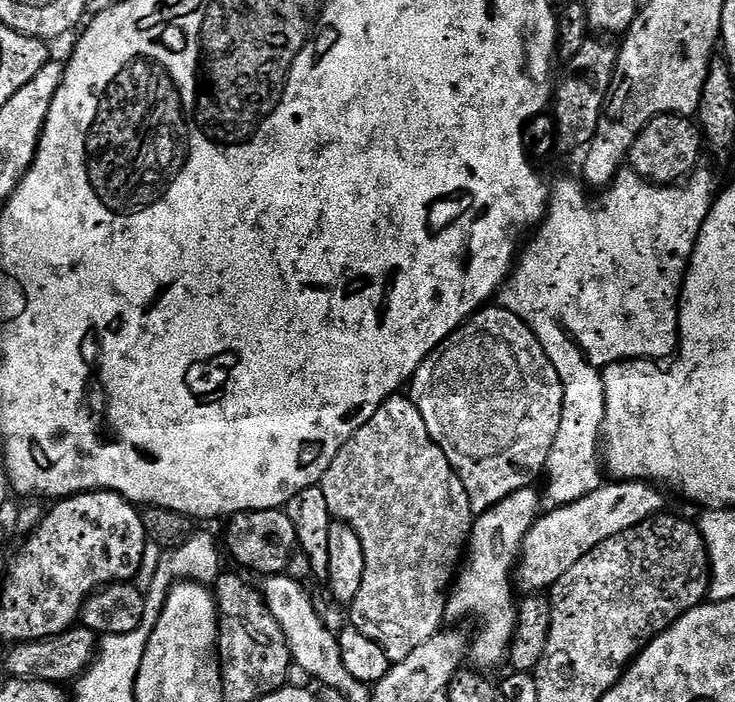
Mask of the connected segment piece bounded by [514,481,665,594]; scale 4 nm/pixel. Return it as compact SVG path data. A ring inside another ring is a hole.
M647 481L606 482L578 502L545 511L534 527L524 535L524 545L520 547L520 559L514 569L514 580L519 591L521 588L521 593L524 594L547 593L556 585L558 578L562 578L566 570L571 570L578 561L586 558L586 554L590 554L594 546L602 546L606 538L614 538L614 534L622 534L622 530L630 530L654 516L661 515L665 511L661 492L663 491L659 487Z

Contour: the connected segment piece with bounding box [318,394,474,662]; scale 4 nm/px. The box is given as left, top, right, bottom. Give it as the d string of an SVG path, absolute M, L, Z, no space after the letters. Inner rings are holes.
M397 394L391 396L386 402L382 402L382 406L378 406L378 410L374 413L374 418L370 418L370 422L366 422L366 426L359 428L348 439L346 446L342 446L338 450L334 462L330 462L318 487L322 490L322 494L326 494L326 506L330 506L333 521L349 524L354 530L354 534L358 534L358 538L362 542L362 554L366 554L366 570L362 573L362 587L358 589L358 598L354 598L354 602L350 605L351 627L366 634L366 638L370 638L378 646L382 646L382 650L386 652L386 658L390 662L406 659L414 650L418 650L418 646L422 646L422 642L426 642L431 636L435 636L437 632L441 631L443 624L440 623L446 620L448 595L453 587L454 577L457 575L458 565L461 563L468 536L472 533L474 513L458 474L450 466L446 454L442 454L440 447L430 438L430 434L426 430L426 422L422 422L422 414L418 410L416 401L407 395Z

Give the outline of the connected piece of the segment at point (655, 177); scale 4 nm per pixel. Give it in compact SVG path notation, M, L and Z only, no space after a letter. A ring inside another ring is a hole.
M679 114L656 116L642 130L642 134L634 138L634 146L628 151L627 163L631 171L637 172L651 184L680 184L701 163L700 148L702 152L701 129L689 117Z

